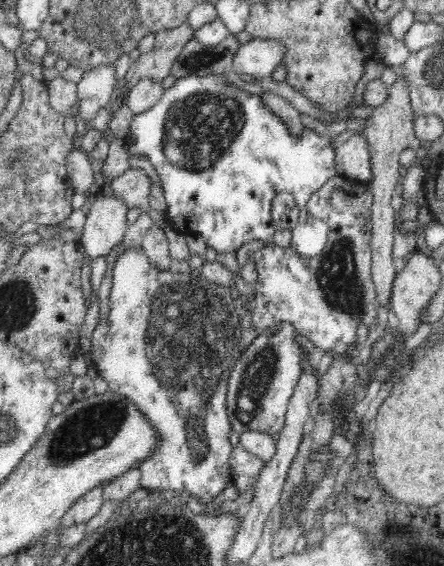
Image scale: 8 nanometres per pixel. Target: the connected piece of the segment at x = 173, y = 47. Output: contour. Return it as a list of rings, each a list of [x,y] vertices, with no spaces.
[[[188,21],[178,27],[163,29],[155,33],[155,43],[147,54],[140,54],[130,64],[127,74],[121,82],[124,95],[134,87],[140,79],[152,79],[155,83],[162,82],[168,75],[178,55],[182,53],[184,45],[195,34]]]

